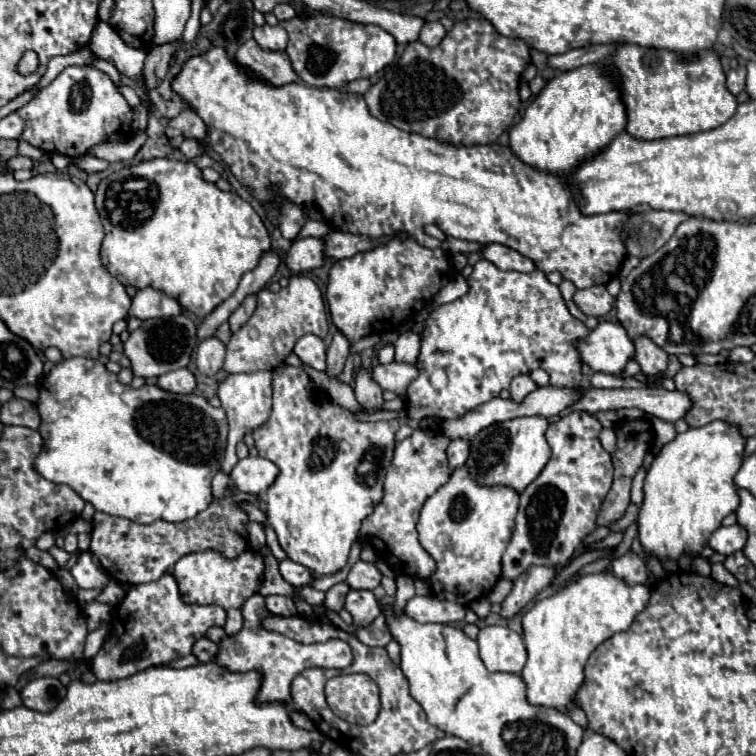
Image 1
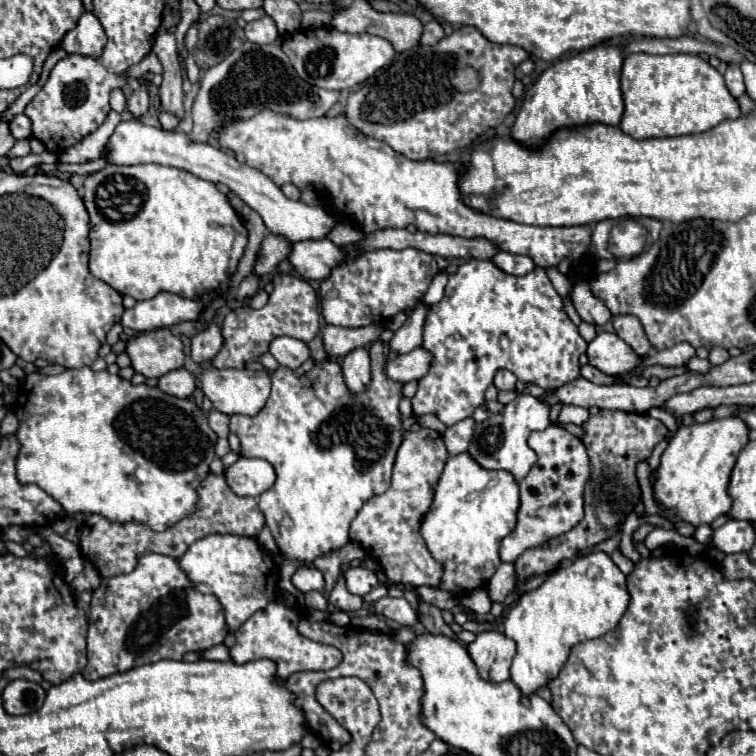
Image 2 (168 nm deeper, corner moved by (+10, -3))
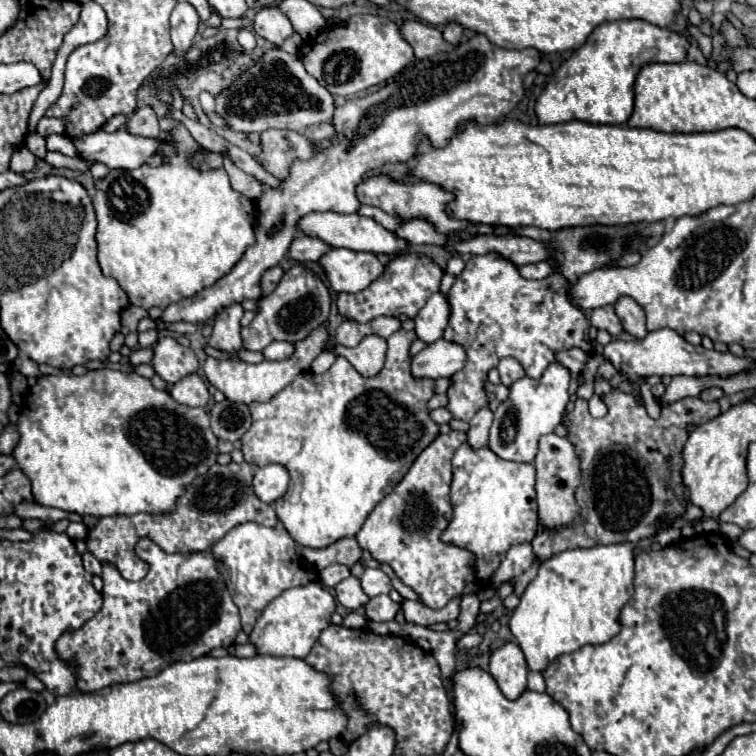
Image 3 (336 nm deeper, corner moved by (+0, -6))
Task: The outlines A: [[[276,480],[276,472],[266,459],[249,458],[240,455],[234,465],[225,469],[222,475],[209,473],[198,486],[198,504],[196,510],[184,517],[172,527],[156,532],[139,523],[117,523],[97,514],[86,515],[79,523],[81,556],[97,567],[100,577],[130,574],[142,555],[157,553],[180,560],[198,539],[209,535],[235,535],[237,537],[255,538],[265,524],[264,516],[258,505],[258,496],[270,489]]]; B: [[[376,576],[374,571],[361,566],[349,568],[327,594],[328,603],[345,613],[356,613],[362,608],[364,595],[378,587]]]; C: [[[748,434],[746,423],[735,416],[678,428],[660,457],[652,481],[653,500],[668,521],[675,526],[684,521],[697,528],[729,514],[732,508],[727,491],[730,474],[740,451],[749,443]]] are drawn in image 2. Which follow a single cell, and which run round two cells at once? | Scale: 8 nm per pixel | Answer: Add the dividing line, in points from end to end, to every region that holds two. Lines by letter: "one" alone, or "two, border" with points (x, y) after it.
A: two, border (224, 474), (226, 483), (237, 494), (254, 496), (256, 498)
B: two, border (343, 575), (345, 586), (353, 594), (358, 594), (362, 598)
C: one

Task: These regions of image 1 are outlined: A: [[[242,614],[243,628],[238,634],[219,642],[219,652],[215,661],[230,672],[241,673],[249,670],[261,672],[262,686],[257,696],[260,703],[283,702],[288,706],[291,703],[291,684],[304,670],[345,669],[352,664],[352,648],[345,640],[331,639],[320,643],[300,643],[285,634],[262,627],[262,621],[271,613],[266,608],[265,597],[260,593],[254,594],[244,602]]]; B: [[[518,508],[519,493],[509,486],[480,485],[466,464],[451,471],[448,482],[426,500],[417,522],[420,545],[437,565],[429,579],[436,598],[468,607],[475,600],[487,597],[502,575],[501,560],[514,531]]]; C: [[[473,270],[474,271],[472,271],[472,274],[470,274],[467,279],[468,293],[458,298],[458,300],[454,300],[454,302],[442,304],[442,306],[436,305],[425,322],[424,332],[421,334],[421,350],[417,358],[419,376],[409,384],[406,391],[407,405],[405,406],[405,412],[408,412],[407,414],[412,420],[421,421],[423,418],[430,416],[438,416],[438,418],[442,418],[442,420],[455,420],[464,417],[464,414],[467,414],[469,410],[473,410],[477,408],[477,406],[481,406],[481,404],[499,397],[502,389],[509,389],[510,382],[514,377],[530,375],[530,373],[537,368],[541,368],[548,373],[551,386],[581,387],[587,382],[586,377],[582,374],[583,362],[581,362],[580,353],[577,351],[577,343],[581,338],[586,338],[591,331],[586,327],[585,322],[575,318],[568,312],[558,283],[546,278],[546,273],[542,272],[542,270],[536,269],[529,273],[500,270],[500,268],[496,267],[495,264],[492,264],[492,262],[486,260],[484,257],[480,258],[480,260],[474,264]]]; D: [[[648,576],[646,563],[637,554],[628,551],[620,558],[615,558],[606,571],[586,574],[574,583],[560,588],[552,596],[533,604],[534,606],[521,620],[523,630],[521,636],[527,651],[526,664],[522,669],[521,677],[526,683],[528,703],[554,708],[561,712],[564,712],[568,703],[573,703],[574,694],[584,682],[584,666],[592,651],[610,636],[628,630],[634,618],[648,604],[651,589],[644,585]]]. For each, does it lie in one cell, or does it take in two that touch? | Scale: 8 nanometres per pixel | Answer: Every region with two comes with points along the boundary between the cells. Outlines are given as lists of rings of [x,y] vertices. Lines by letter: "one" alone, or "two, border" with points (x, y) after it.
A: one
B: one
C: one
D: two, border (606, 571), (611, 571), (627, 583), (643, 584)

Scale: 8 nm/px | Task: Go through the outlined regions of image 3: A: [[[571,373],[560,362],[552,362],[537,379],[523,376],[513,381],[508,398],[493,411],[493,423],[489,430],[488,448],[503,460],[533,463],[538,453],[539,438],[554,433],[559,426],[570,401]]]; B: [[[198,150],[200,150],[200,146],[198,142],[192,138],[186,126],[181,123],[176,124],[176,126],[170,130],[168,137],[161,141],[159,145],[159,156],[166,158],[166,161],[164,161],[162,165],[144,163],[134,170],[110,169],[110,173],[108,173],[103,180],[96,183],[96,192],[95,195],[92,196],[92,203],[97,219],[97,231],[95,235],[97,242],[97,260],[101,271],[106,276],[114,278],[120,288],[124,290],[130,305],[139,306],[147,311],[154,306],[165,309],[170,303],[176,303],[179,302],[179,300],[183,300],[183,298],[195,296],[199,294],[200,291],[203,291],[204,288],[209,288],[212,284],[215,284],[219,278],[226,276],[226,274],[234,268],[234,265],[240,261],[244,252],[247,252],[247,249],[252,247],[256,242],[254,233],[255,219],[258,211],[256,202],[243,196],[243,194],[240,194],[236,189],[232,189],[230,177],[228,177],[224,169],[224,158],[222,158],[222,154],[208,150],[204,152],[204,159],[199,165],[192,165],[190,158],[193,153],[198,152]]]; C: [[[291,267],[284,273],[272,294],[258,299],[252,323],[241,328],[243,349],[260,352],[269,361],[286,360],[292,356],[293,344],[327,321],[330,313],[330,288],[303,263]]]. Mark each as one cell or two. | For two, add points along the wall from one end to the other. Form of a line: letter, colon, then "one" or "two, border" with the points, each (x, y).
A: one
B: one
C: two, border (292, 344), (289, 341), (272, 340), (260, 352)

